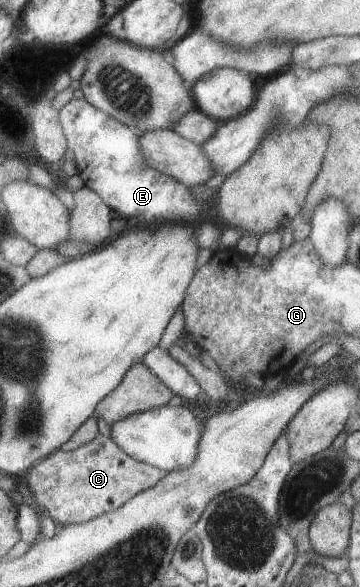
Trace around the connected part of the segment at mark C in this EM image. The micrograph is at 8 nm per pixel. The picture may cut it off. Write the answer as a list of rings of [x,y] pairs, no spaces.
[[[98,434],[72,451],[54,451],[26,472],[25,482],[34,494],[33,503],[58,527],[84,523],[117,510],[134,494],[153,486],[164,472],[127,456],[109,437]]]

